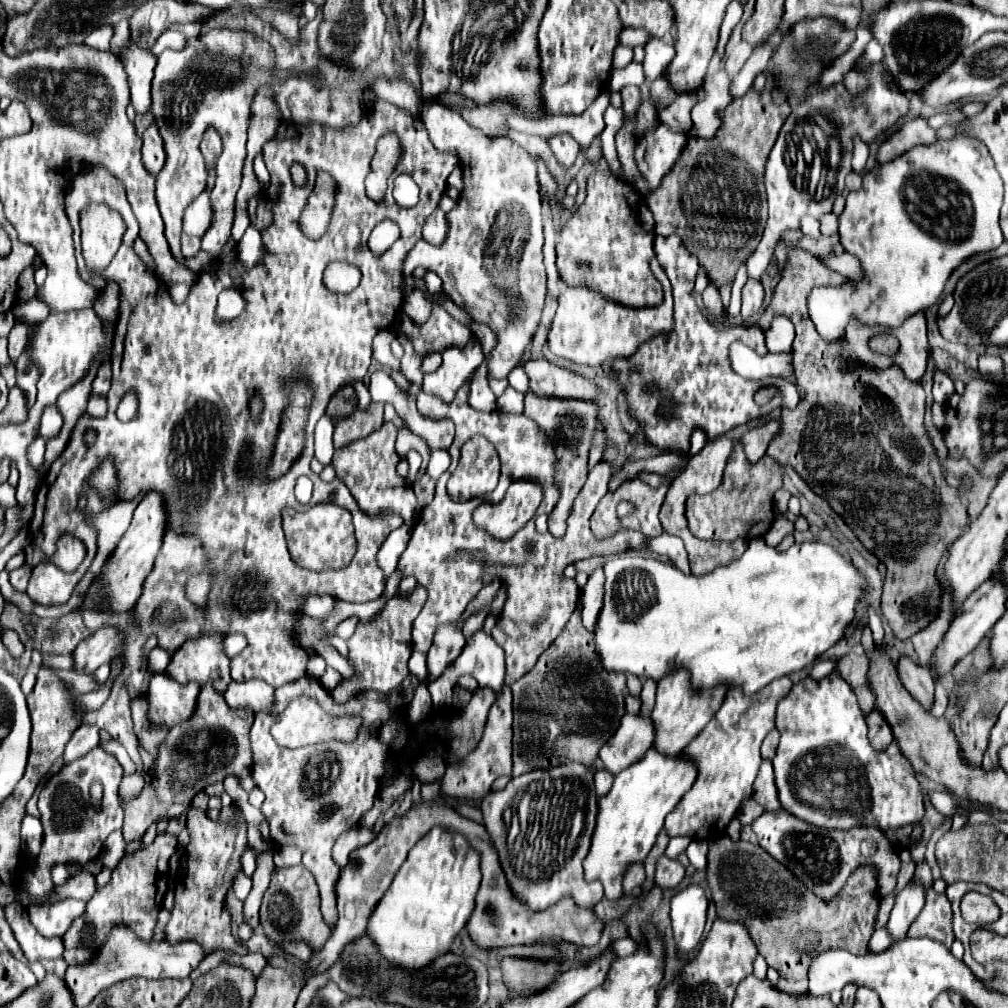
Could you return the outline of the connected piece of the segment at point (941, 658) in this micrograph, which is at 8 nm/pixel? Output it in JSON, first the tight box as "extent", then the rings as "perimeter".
{"extent":[934,580,1006,676],"perimeter":[[[986,580],[978,590],[974,590],[966,598],[966,602],[962,604],[962,614],[958,614],[952,620],[952,624],[946,632],[946,638],[942,640],[942,646],[938,646],[938,654],[934,654],[934,666],[938,666],[938,674],[942,674],[942,676],[950,674],[950,670],[956,666],[956,662],[960,658],[964,658],[966,654],[970,654],[982,642],[982,638],[992,630],[994,622],[1002,616],[1004,604],[1006,604],[1006,588],[1002,584],[990,582],[990,580]]]}

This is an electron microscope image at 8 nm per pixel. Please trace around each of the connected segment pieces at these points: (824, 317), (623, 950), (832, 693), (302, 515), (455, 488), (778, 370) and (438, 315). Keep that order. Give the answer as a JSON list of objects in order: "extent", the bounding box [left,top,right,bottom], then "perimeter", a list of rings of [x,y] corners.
[{"extent":[808,134,1002,342],"perimeter":[[[962,134],[958,138],[950,138],[950,140],[942,140],[932,144],[932,146],[914,146],[912,150],[908,150],[906,154],[894,158],[892,162],[888,164],[880,164],[876,170],[868,172],[864,176],[864,184],[860,190],[856,192],[850,192],[846,196],[846,206],[840,214],[840,242],[844,246],[844,250],[852,252],[854,256],[860,258],[862,266],[864,266],[864,272],[866,272],[866,278],[862,282],[848,282],[846,286],[842,288],[818,288],[810,294],[808,302],[808,310],[810,310],[810,318],[812,322],[816,324],[816,330],[818,334],[826,340],[826,342],[832,342],[836,338],[840,338],[844,332],[846,332],[846,324],[850,320],[852,314],[858,314],[858,318],[866,324],[884,324],[884,326],[900,326],[908,316],[912,316],[914,312],[920,312],[920,310],[928,310],[932,304],[936,304],[942,296],[942,290],[944,290],[944,282],[948,280],[950,272],[960,266],[966,258],[974,256],[974,254],[984,254],[984,252],[990,252],[994,248],[998,248],[1002,244],[1002,230],[1000,230],[1000,206],[1002,206],[1002,178],[998,176],[996,168],[994,168],[994,160],[990,158],[990,152],[986,150],[986,144],[984,142],[978,142],[978,138],[962,138]]]},{"extent":[614,936,638,956],"perimeter":[[[624,936],[624,938],[620,938],[620,940],[614,942],[614,952],[616,952],[618,956],[628,956],[628,954],[632,954],[636,948],[638,948],[638,942],[632,940],[630,936]]]},{"extent":[772,672,926,830],"perimeter":[[[832,672],[828,674],[826,678],[822,680],[800,680],[798,684],[794,684],[790,688],[790,692],[780,700],[778,704],[778,710],[776,710],[776,728],[780,732],[780,746],[776,750],[776,756],[772,760],[774,764],[774,780],[776,780],[776,788],[778,788],[778,800],[782,804],[784,810],[788,810],[790,814],[794,814],[796,818],[802,818],[814,826],[820,826],[820,828],[826,828],[826,830],[850,830],[854,826],[878,826],[880,830],[890,830],[890,828],[900,828],[900,826],[906,826],[906,824],[916,824],[924,818],[924,812],[926,812],[926,806],[924,806],[924,792],[922,792],[922,786],[918,784],[916,780],[916,770],[914,766],[910,766],[910,760],[902,754],[902,750],[898,750],[898,742],[892,742],[890,746],[878,750],[870,744],[870,738],[868,738],[868,726],[864,722],[864,714],[862,710],[858,708],[858,702],[856,702],[856,696],[852,692],[852,688],[840,678],[840,674]]]},{"extent":[282,502,356,570],"perimeter":[[[322,502],[310,506],[304,512],[284,510],[282,520],[284,520],[282,524],[284,524],[286,540],[288,540],[288,550],[299,566],[326,570],[326,568],[344,568],[350,564],[356,552],[356,538],[354,538],[352,516],[346,508],[332,502]]]},{"extent":[448,438,500,502],"perimeter":[[[484,438],[468,440],[460,450],[456,470],[448,480],[448,494],[454,502],[482,496],[494,490],[500,476],[500,460],[494,446]]]},{"extent":[729,341,792,380],"perimeter":[[[739,341],[730,345],[729,357],[734,372],[744,378],[762,380],[766,376],[780,376],[792,372],[790,356],[776,356],[768,352],[766,356],[752,355],[749,358],[749,347],[742,347]]]},{"extent":[396,306,470,354],"perimeter":[[[438,306],[432,310],[432,316],[424,324],[414,322],[406,314],[400,314],[396,328],[410,340],[418,354],[442,352],[450,346],[462,348],[470,340],[470,330]]]}]

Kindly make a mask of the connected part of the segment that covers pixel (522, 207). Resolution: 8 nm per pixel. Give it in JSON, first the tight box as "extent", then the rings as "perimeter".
{"extent":[402,104,546,378],"perimeter":[[[424,104],[422,122],[430,134],[432,144],[440,152],[458,154],[464,188],[460,192],[458,204],[446,214],[448,236],[440,246],[426,240],[418,240],[416,246],[406,256],[402,272],[412,274],[416,266],[436,272],[442,278],[444,292],[462,306],[478,324],[486,324],[496,336],[496,348],[490,352],[488,374],[492,378],[508,378],[508,374],[520,364],[526,348],[530,346],[546,300],[546,270],[542,260],[542,204],[540,204],[540,184],[536,176],[536,164],[532,156],[508,136],[490,138],[480,128],[470,126],[462,114],[454,108],[442,104]]]}

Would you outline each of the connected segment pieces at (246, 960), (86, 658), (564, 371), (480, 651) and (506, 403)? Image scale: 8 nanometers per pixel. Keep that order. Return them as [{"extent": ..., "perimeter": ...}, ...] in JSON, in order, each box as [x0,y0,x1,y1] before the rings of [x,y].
[{"extent":[226,952,268,976],"perimeter":[[[232,952],[226,958],[226,962],[232,962],[234,966],[248,968],[248,970],[254,972],[254,976],[258,976],[268,966],[268,960],[260,952],[248,952],[248,954],[236,954],[236,952]]]},{"extent":[72,628,124,674],"perimeter":[[[100,628],[74,648],[72,670],[76,674],[94,674],[98,666],[108,664],[114,656],[122,654],[122,640],[124,636],[120,636],[116,630]]]},{"extent":[524,358,598,400],"perimeter":[[[546,358],[524,362],[526,374],[530,376],[530,390],[540,396],[558,398],[584,398],[594,400],[598,396],[596,384],[568,368],[560,368]]]},{"extent":[428,630,506,712],"perimeter":[[[478,630],[464,646],[462,654],[442,672],[442,676],[438,680],[434,680],[434,684],[430,682],[428,684],[428,690],[432,694],[432,700],[434,700],[434,710],[436,712],[446,712],[450,708],[450,690],[454,690],[456,682],[460,676],[464,674],[472,674],[480,686],[488,686],[492,690],[502,690],[504,686],[504,678],[506,678],[506,662],[504,662],[504,650],[492,640],[492,636],[488,636],[486,632]]]},{"extent":[498,388,524,414],"perimeter":[[[508,388],[500,398],[498,398],[498,408],[502,412],[510,412],[514,414],[522,414],[524,412],[524,394],[514,390],[514,388]]]}]

